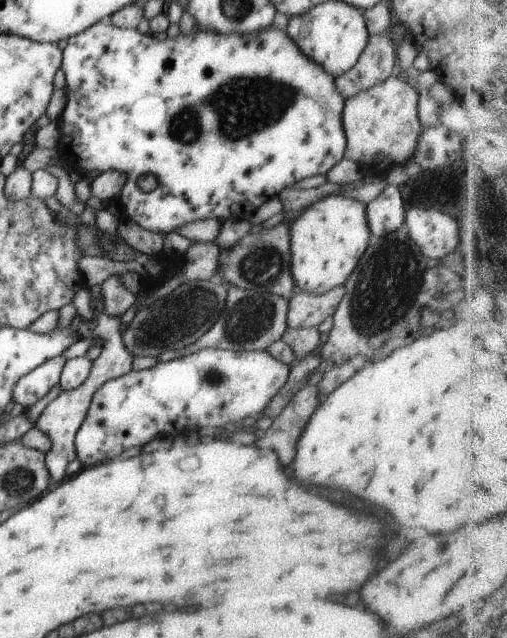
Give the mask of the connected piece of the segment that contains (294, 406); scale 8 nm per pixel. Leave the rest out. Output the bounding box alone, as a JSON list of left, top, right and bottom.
[255,385,322,466]

